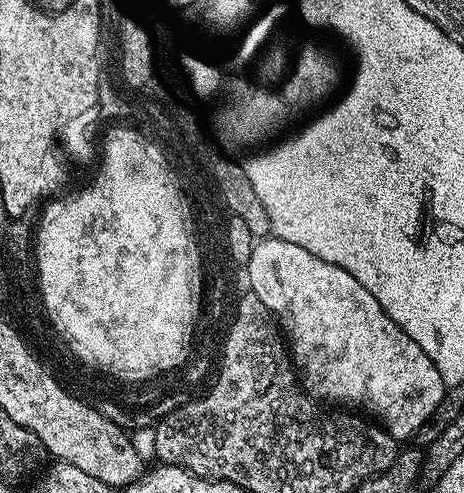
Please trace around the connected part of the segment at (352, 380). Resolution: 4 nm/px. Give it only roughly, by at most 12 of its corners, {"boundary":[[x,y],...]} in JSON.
{"boundary":[[254,241],[248,289],[310,398],[394,440],[439,368],[343,268]]}

